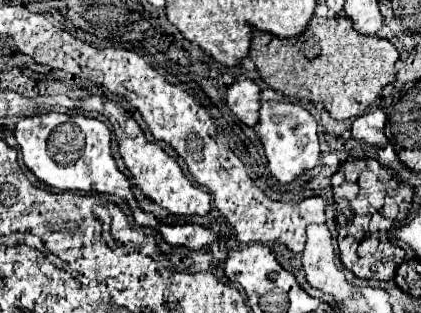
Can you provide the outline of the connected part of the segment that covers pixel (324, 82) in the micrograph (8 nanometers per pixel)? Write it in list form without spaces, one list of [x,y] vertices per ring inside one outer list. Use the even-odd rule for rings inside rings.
[[[313,17],[301,37],[277,39],[269,33],[253,31],[249,57],[271,89],[281,91],[285,97],[323,103],[333,119],[343,121],[359,117],[381,95],[383,87],[395,81],[399,53],[387,39],[357,33],[347,17]],[[309,41],[311,47],[307,51],[305,43]]]

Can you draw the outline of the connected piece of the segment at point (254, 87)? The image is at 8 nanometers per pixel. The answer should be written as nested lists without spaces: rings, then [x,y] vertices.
[[[243,75],[237,77],[227,91],[227,105],[245,125],[255,127],[261,109],[261,87]]]

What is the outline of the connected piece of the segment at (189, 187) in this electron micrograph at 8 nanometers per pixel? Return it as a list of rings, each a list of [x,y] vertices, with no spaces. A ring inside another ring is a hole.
[[[57,95],[53,97],[53,105],[61,105],[67,109],[79,109],[85,113],[97,113],[103,115],[111,121],[113,125],[113,133],[119,141],[119,155],[125,163],[125,167],[129,169],[129,173],[133,175],[133,183],[145,193],[145,197],[149,197],[151,201],[155,201],[157,205],[161,205],[163,209],[171,211],[173,215],[209,215],[211,211],[211,195],[199,187],[193,187],[193,183],[183,175],[179,163],[169,157],[157,143],[149,143],[141,131],[141,127],[137,125],[137,121],[119,105],[113,103],[105,97],[97,97],[91,95],[89,99],[69,99],[67,95]]]

